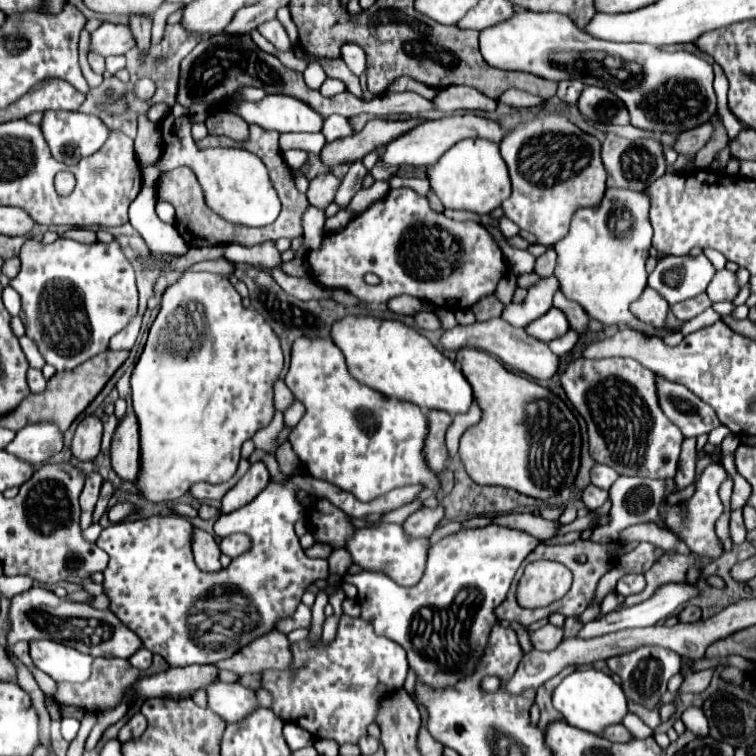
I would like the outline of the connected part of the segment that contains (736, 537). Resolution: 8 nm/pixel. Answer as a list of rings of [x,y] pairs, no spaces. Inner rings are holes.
[[[741,509],[731,511],[729,533],[731,533],[731,541],[733,541],[733,545],[739,545],[739,543],[743,543],[743,541],[745,541],[745,537],[747,537],[747,529],[745,529],[745,525],[743,525],[743,515],[741,515]]]

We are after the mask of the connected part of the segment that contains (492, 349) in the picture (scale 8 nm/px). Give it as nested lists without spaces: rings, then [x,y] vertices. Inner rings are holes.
[[[489,319],[483,323],[473,323],[473,325],[457,325],[449,331],[443,331],[441,335],[441,347],[447,351],[459,351],[463,347],[473,347],[473,349],[481,349],[493,357],[497,357],[501,363],[505,363],[507,367],[521,371],[533,379],[549,379],[557,373],[557,365],[559,365],[559,357],[551,353],[551,349],[547,347],[547,343],[527,335],[525,329],[515,329],[511,327],[505,319]]]

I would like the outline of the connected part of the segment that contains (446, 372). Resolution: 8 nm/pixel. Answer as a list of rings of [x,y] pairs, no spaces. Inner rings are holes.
[[[345,317],[335,323],[331,337],[341,347],[349,373],[375,391],[415,403],[425,411],[439,409],[451,415],[469,411],[473,391],[461,369],[411,327],[375,317]]]

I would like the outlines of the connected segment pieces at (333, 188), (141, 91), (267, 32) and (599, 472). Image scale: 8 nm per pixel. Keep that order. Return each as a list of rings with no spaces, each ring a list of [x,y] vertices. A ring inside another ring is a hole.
[[[333,173],[317,175],[315,179],[309,181],[309,189],[307,189],[309,203],[315,207],[327,207],[329,203],[333,203],[339,185],[341,185],[341,179],[337,179]]]
[[[139,79],[137,85],[135,85],[135,93],[141,97],[141,99],[149,99],[153,93],[155,93],[155,85],[151,79]]]
[[[277,19],[259,25],[259,33],[261,33],[269,43],[273,43],[273,47],[275,47],[277,51],[281,51],[281,53],[293,49],[293,45],[291,45],[291,41],[289,41],[289,37],[287,37],[287,31],[283,29],[283,25],[281,25]]]
[[[595,465],[591,469],[591,483],[597,485],[597,487],[603,487],[603,489],[609,489],[611,483],[615,483],[615,479],[619,477],[617,471],[613,471],[613,467],[607,467],[607,465]]]

